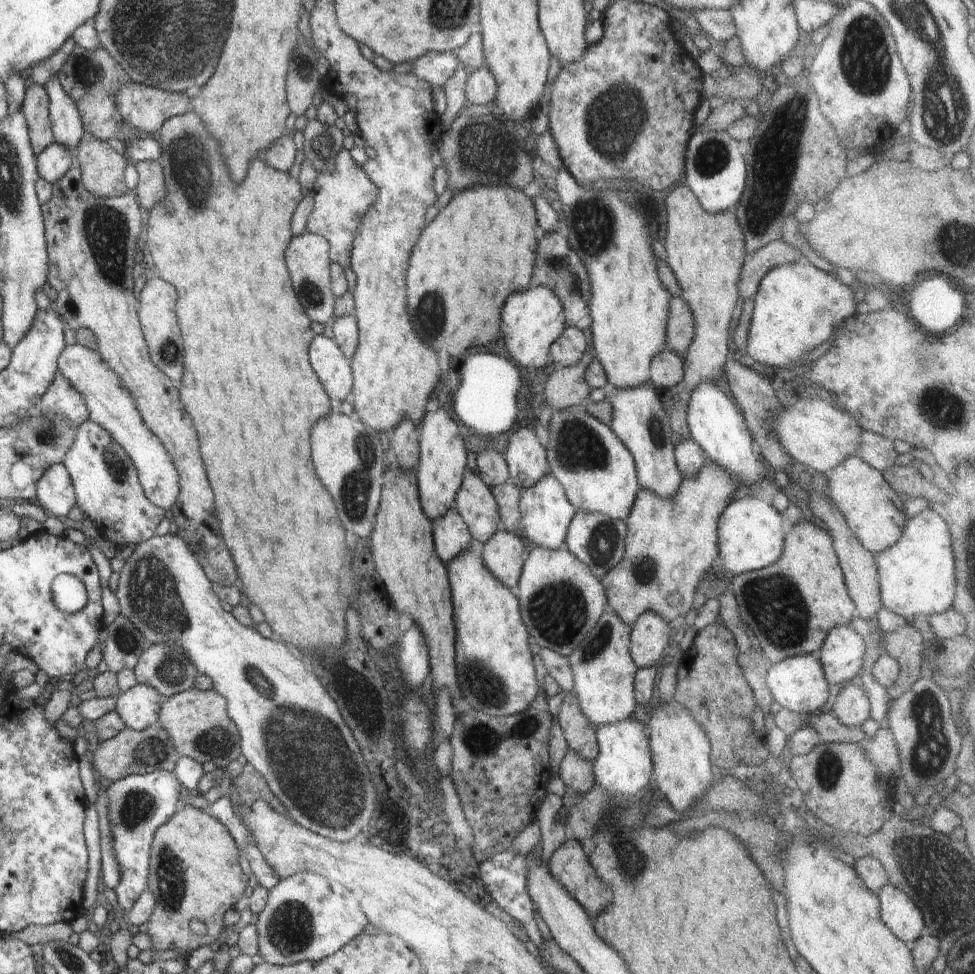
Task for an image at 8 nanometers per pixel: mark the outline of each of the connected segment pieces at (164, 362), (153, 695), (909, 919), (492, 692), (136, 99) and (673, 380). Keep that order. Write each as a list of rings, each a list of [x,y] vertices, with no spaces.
[[[150,278],[146,280],[142,292],[140,292],[140,325],[143,336],[146,340],[147,348],[150,352],[150,358],[169,380],[178,384],[176,380],[182,378],[182,364],[184,364],[183,342],[180,338],[180,328],[176,322],[174,314],[176,306],[176,290],[172,284],[160,280],[160,278]]]
[[[137,684],[122,691],[115,700],[115,712],[128,729],[144,731],[155,726],[163,698],[150,685]]]
[[[886,884],[876,893],[881,905],[881,916],[884,924],[896,939],[902,940],[908,949],[926,933],[922,914],[916,904],[902,890]]]
[[[470,549],[446,564],[446,570],[456,626],[456,668],[464,700],[490,717],[526,714],[535,700],[538,687],[531,650],[528,648],[528,632],[522,622],[517,596],[485,568],[481,554],[473,554]]]
[[[133,81],[123,87],[118,95],[119,116],[139,133],[148,136],[157,135],[171,117],[188,112],[186,106],[186,92],[171,92]]]
[[[669,348],[652,358],[650,366],[652,386],[658,390],[673,388],[683,378],[682,356]]]

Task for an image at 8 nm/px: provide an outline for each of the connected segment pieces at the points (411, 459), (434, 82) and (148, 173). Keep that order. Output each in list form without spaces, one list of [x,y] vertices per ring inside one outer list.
[[[405,419],[395,427],[393,432],[390,447],[392,447],[393,454],[396,455],[396,466],[399,466],[402,471],[416,470],[419,462],[420,426],[414,427],[414,424],[410,420]]]
[[[428,52],[412,62],[412,73],[421,80],[427,81],[432,88],[443,87],[449,77],[462,66],[455,52]]]
[[[159,160],[138,161],[135,165],[138,171],[137,202],[145,212],[156,207],[165,198],[166,184],[164,172]]]

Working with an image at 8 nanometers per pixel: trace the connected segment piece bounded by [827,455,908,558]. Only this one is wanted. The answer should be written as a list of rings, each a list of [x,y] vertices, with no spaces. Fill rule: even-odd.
[[[853,455],[832,469],[828,478],[831,500],[852,533],[874,558],[898,542],[908,516],[899,494],[886,483],[880,471]]]

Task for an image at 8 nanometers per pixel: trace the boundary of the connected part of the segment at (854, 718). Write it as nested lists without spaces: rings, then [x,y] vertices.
[[[857,680],[842,687],[832,714],[846,727],[860,728],[870,718],[871,705]]]

